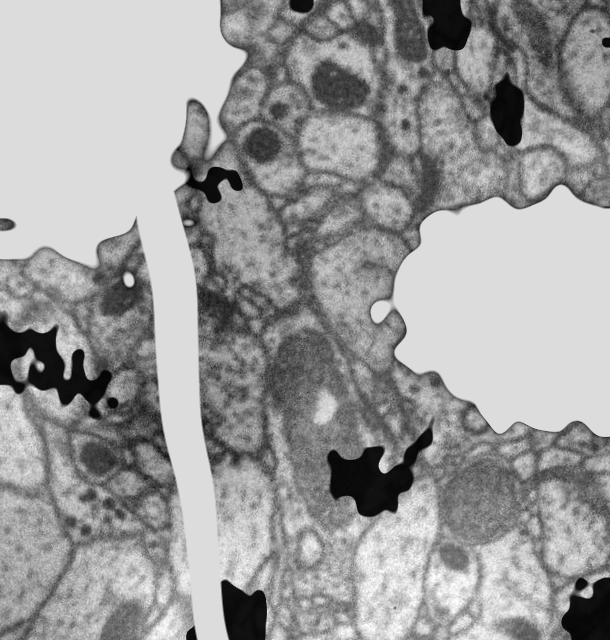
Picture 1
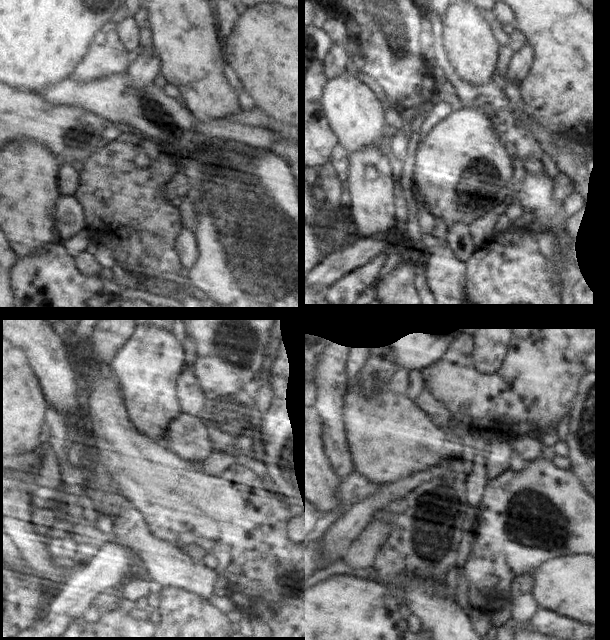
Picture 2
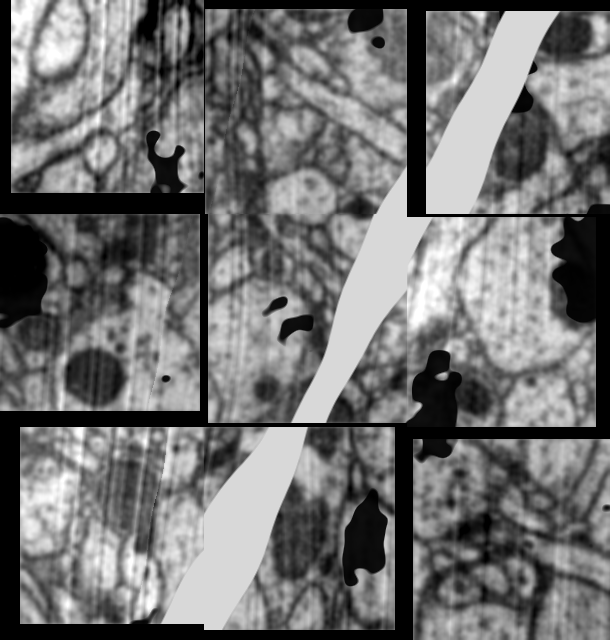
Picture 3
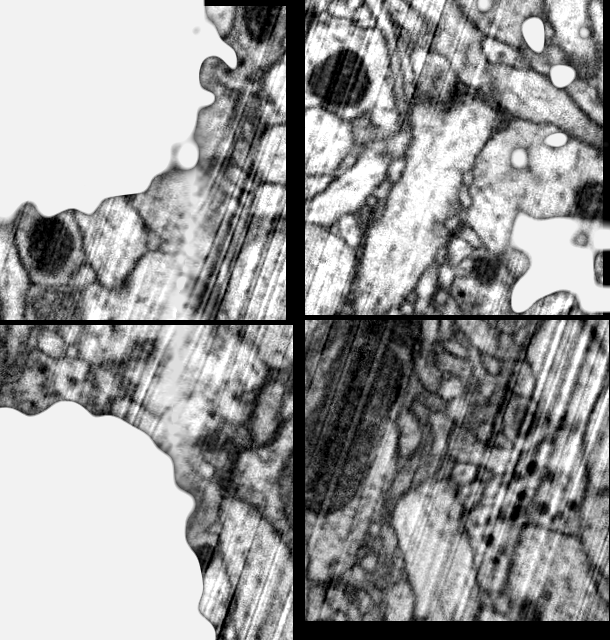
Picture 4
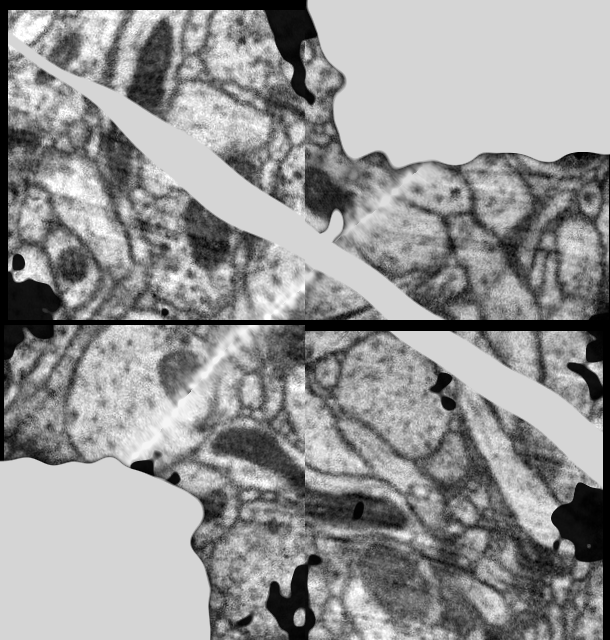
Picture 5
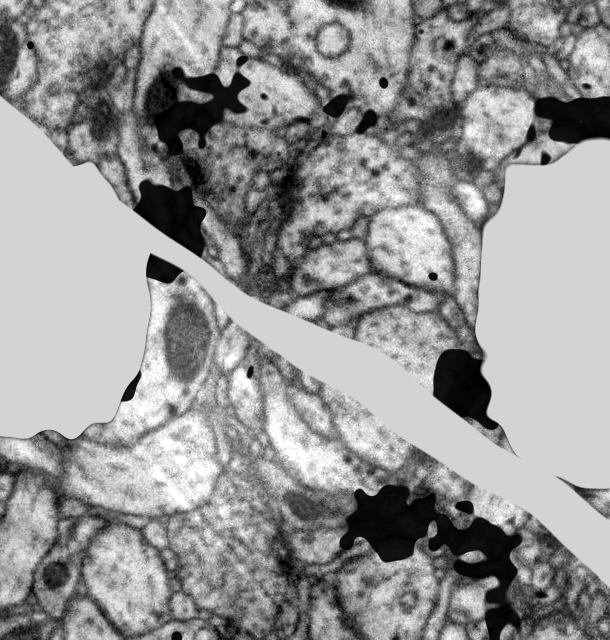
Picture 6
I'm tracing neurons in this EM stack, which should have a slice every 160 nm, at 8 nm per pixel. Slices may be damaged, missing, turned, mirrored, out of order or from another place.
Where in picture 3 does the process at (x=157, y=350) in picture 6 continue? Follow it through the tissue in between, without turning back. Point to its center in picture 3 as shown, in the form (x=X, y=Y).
(x=523, y=284)

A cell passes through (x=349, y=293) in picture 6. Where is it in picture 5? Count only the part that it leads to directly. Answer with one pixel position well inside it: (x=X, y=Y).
(x=448, y=284)

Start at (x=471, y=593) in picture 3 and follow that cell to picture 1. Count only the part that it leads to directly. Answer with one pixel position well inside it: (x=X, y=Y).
(x=153, y=508)

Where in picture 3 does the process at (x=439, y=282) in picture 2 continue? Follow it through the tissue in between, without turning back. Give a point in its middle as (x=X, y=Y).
(x=100, y=152)

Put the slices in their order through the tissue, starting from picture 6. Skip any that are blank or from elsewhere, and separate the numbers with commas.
6, 5, 2, 4, 1, 3

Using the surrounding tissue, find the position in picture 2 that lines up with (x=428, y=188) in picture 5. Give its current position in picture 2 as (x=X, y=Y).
(x=322, y=206)

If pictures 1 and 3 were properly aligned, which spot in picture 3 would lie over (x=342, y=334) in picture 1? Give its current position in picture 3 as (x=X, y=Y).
(x=272, y=389)

